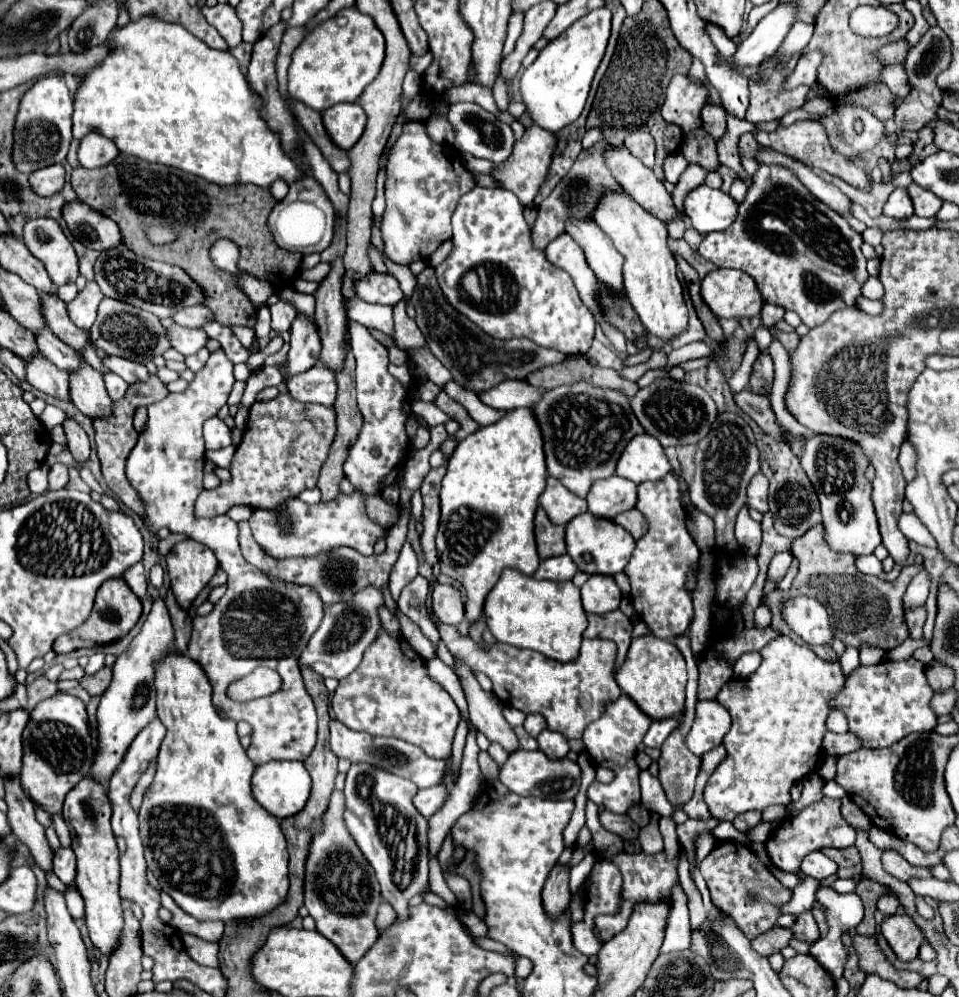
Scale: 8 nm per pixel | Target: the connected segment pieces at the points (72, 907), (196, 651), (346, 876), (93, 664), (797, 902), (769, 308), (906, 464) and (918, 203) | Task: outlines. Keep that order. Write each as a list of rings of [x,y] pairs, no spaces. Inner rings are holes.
[[[75,885],[69,887],[69,891],[65,893],[65,899],[67,899],[67,909],[69,909],[71,917],[81,919],[85,915],[85,903],[83,903],[81,893],[77,893],[77,887]]]
[[[223,351],[211,353],[207,365],[195,373],[187,391],[169,393],[163,401],[149,405],[147,429],[139,435],[139,441],[127,459],[125,473],[143,501],[143,523],[151,535],[157,535],[161,527],[167,527],[171,533],[189,535],[207,545],[215,553],[219,567],[229,575],[227,591],[215,603],[215,609],[205,617],[193,619],[193,635],[187,651],[211,681],[213,703],[219,715],[233,721],[247,721],[251,725],[251,749],[247,749],[247,757],[255,765],[273,759],[305,761],[316,744],[317,715],[303,685],[297,657],[323,619],[323,601],[313,587],[271,579],[249,565],[239,551],[237,523],[227,515],[213,519],[197,519],[193,515],[195,499],[203,491],[205,447],[201,427],[207,417],[215,417],[227,403],[233,383],[231,361]],[[255,667],[275,669],[283,679],[281,691],[267,699],[231,699],[227,695],[229,685],[255,671]]]
[[[335,789],[323,817],[325,829],[315,833],[313,841],[309,841],[309,861],[305,861],[305,907],[317,923],[317,931],[335,943],[355,965],[379,937],[375,917],[383,897],[373,867],[365,861],[361,849],[357,849],[353,837],[349,837],[349,829],[345,829],[343,813],[345,797]]]
[[[97,651],[97,653],[93,653],[93,655],[89,657],[89,665],[85,667],[85,673],[87,673],[87,675],[91,675],[91,673],[99,671],[103,665],[105,665],[105,653]]]
[[[802,872],[797,873],[801,883],[793,889],[793,897],[789,903],[785,903],[781,907],[783,913],[803,913],[803,911],[809,911],[815,903],[815,891],[819,887],[819,881],[813,879],[813,877],[805,877]]]
[[[765,303],[763,311],[761,311],[761,321],[765,327],[773,327],[779,319],[783,319],[783,313],[785,309],[779,307],[779,305],[771,305],[771,303]]]
[[[905,441],[901,445],[901,453],[899,453],[899,465],[903,471],[903,477],[907,481],[911,481],[915,477],[915,449],[911,447],[909,441]]]
[[[911,183],[907,189],[909,189],[909,195],[913,199],[915,215],[919,215],[919,217],[933,217],[933,215],[937,215],[937,211],[941,209],[943,201],[935,193],[925,191],[925,189],[921,189],[915,183]]]

